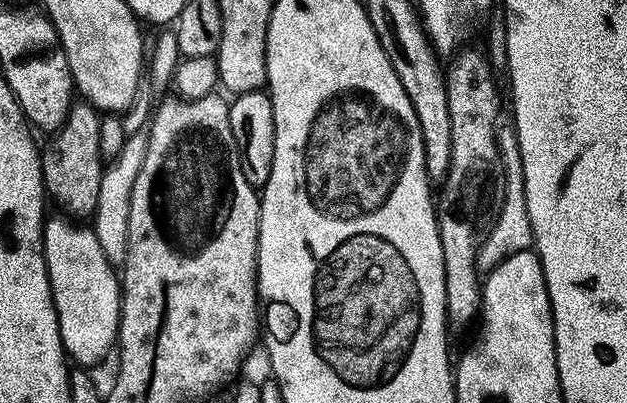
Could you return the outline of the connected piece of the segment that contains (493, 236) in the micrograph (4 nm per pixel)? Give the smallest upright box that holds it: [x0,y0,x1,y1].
[476,112,534,273]

